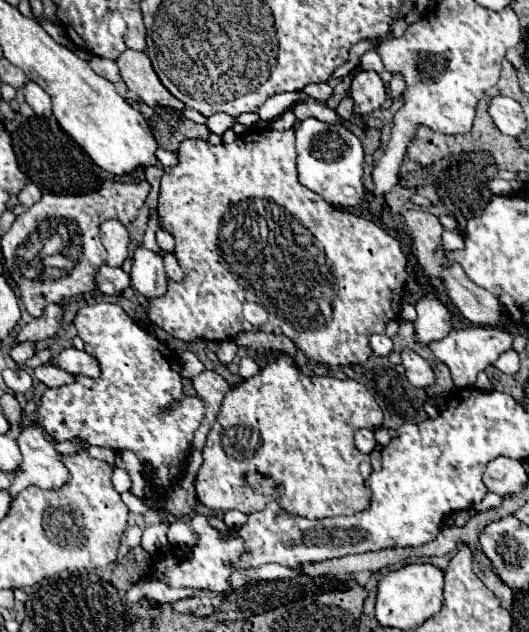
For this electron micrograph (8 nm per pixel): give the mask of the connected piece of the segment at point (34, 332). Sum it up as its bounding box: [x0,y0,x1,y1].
[17,304,65,342]

